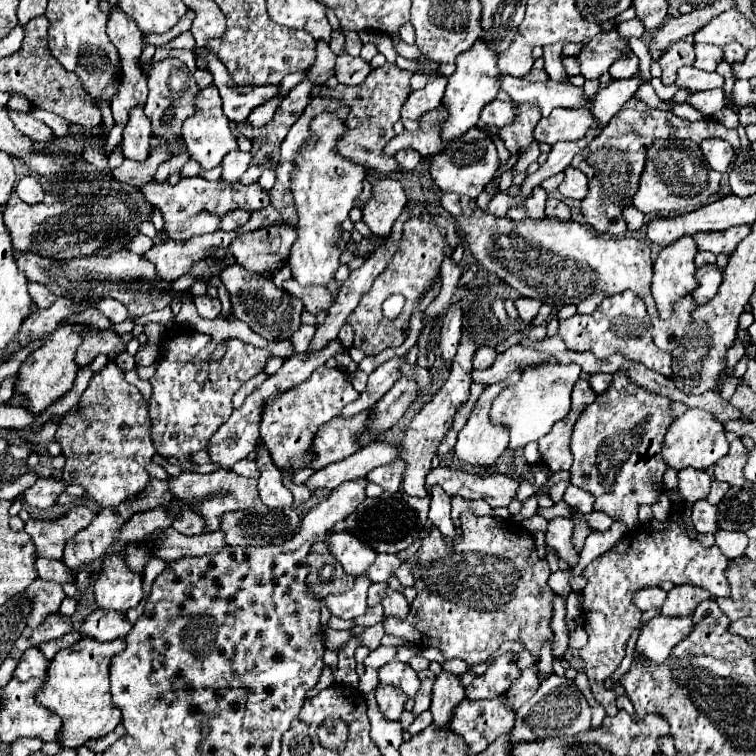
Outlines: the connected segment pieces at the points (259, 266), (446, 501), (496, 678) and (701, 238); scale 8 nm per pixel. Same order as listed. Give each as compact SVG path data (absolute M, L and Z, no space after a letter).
M272 225L270 229L242 233L242 237L238 237L230 249L214 253L214 257L232 253L244 269L256 275L274 275L288 263L290 247L296 241L296 235L296 229L286 225Z
M432 487L430 489L430 513L428 519L440 529L444 537L454 537L456 529L450 517L450 497L442 491L442 487Z
M504 653L492 661L488 671L482 677L476 677L466 687L468 699L494 699L512 685L514 679L520 677L520 669L512 663L512 653Z
M742 225L742 227L734 227L734 229L726 229L722 233L700 233L694 237L698 251L712 251L716 255L720 253L730 253L736 249L738 241L742 241L746 237L746 233L752 231L752 225Z

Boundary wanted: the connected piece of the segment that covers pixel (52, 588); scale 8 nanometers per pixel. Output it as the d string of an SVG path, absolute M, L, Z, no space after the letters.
M36 579L28 589L26 589L28 595L34 595L32 601L34 601L34 609L28 617L28 627L38 627L40 623L46 621L46 617L58 613L60 609L60 603L64 601L66 593L62 589L62 585L54 583L54 581L42 581L42 579Z

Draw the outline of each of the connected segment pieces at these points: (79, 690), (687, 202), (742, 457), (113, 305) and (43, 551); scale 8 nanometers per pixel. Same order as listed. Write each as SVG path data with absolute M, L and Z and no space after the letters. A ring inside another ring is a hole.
M82 637L76 645L58 651L54 657L54 665L50 665L50 673L42 693L38 695L38 703L60 715L64 725L60 729L62 747L80 747L88 739L98 739L110 733L122 719L120 709L112 705L110 683L108 683L108 667L112 657L118 651L124 651L126 641L96 641L90 637Z
M656 141L648 149L646 169L638 193L634 195L634 207L646 215L658 213L684 213L702 207L710 195L718 191L722 173L710 169L700 145L694 141Z
M726 433L728 441L730 441L730 451L728 455L724 455L716 465L714 465L714 475L718 481L726 481L730 485L744 485L744 465L748 459L748 449L742 445L740 437L734 433Z
M104 297L98 301L98 311L104 313L112 323L122 323L126 317L128 317L128 311L126 307L120 303L120 301L114 301L110 297Z
M74 507L64 517L54 521L28 519L24 523L24 531L34 541L36 557L62 559L66 541L70 541L70 537L74 537L78 531L86 529L86 525L90 525L94 517L96 513L88 507Z

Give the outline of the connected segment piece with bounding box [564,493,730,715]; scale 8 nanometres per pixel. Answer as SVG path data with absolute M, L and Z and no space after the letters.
M678 493L670 495L674 513L668 521L650 521L642 523L632 533L626 533L624 539L618 541L608 553L594 559L584 569L584 579L588 581L582 595L582 613L584 613L584 629L588 633L588 643L578 651L566 651L564 659L570 663L574 671L584 671L590 689L596 697L596 701L606 709L606 715L616 715L616 699L618 693L614 687L610 687L610 675L620 667L626 643L630 639L630 633L634 629L642 627L642 611L632 603L634 591L644 587L656 587L662 581L672 581L674 585L680 583L692 583L698 587L704 587L714 597L728 597L730 585L724 577L724 569L728 567L728 559L722 555L722 551L712 547L702 547L698 541L690 539L686 535L684 527L684 511L682 511L682 499Z

